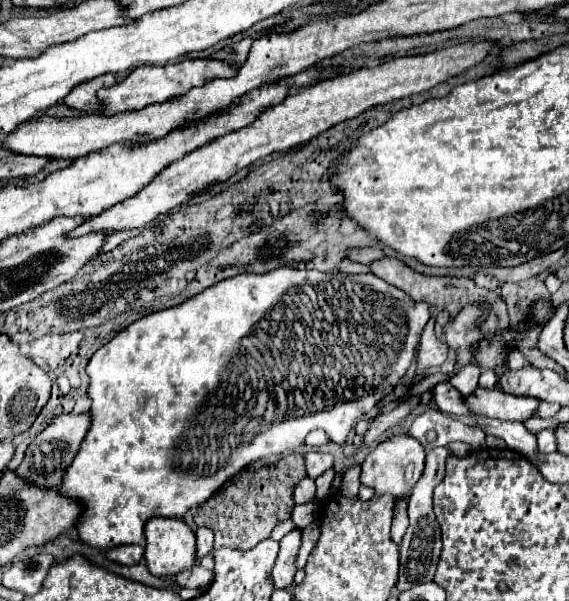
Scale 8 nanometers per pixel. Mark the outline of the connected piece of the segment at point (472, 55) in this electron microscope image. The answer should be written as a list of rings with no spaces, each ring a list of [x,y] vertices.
[[[464,41],[446,49],[438,49],[426,55],[410,55],[410,57],[394,57],[388,61],[382,61],[372,67],[362,67],[356,71],[350,71],[346,75],[336,75],[334,79],[318,81],[310,87],[304,87],[300,93],[288,95],[282,103],[268,107],[262,111],[256,121],[248,123],[244,129],[236,129],[232,133],[226,133],[224,137],[216,137],[216,141],[210,141],[208,145],[194,149],[192,153],[186,153],[180,161],[174,161],[172,165],[164,167],[160,175],[156,175],[144,189],[134,193],[132,197],[126,197],[124,201],[108,207],[96,217],[86,219],[82,225],[78,225],[74,231],[68,233],[68,237],[80,237],[86,233],[102,231],[102,233],[116,233],[126,231],[134,227],[146,227],[152,219],[156,219],[162,213],[168,213],[174,207],[180,207],[184,201],[188,201],[192,195],[206,191],[214,183],[226,181],[232,175],[236,175],[240,169],[272,155],[278,151],[286,151],[290,147],[298,147],[308,143],[310,139],[318,137],[326,129],[334,127],[336,123],[342,123],[346,119],[352,119],[360,115],[362,111],[390,103],[400,97],[408,97],[414,93],[422,93],[432,89],[434,85],[460,75],[468,67],[480,63],[496,43],[492,41]]]

